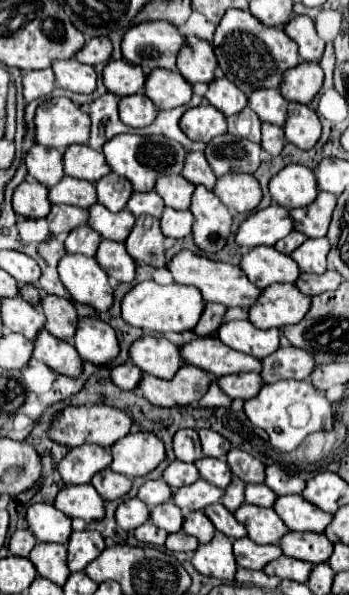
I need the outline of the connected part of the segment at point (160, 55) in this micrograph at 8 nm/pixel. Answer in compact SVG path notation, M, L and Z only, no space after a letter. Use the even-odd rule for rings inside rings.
M146 21L130 27L122 39L122 55L126 61L140 65L144 71L164 67L176 69L176 53L184 45L184 37L168 21Z

